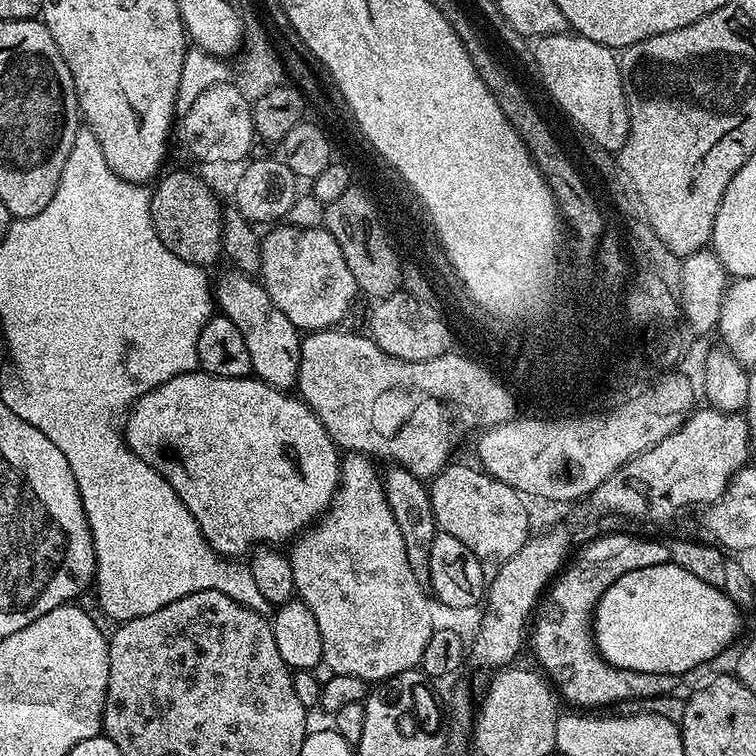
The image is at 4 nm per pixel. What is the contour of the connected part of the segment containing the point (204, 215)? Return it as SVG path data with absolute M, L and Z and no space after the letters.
M167 172L155 181L151 189L150 210L154 230L158 230L162 246L166 246L170 254L178 254L182 262L209 266L208 264L214 263L216 259L220 260L223 253L222 203L220 204L219 198L208 189L207 182L199 180L194 173Z

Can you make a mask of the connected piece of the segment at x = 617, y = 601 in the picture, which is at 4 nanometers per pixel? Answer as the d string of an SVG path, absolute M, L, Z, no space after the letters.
M669 562L622 574L598 602L592 635L601 658L616 668L679 677L733 647L740 614L724 588L710 586Z

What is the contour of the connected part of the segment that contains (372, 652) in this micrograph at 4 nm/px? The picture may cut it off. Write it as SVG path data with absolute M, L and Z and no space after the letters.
M348 454L341 459L340 484L336 488L336 497L332 500L332 505L327 512L311 528L295 537L294 543L291 545L293 548L292 552L290 551L290 563L294 570L295 595L304 600L306 606L310 606L314 619L318 621L318 630L322 634L324 663L330 666L330 670L335 674L354 674L354 678L362 678L366 682L379 682L389 680L391 676L397 676L403 672L413 671L421 663L423 650L430 641L434 623L432 623L433 601L430 599L425 585L420 584L418 578L414 578L414 570L410 570L410 562L406 558L406 546L402 542L402 533L398 530L398 522L394 522L394 514L390 514L390 502L386 502L381 473L378 468L376 472L372 463L373 461L363 454Z

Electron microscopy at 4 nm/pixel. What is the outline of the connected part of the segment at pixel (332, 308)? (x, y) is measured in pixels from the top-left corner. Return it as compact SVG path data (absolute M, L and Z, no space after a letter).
M280 224L271 227L267 235L264 234L261 239L261 266L260 266L260 280L264 285L264 289L270 294L271 301L274 302L275 306L285 314L286 318L293 322L296 328L304 332L309 331L320 331L324 328L331 328L339 325L340 320L347 314L355 296L358 296L359 288L354 282L354 274L351 273L350 268L346 264L346 258L342 255L342 250L338 247L338 242L332 234L324 227L319 228L302 228L294 227L289 224Z

